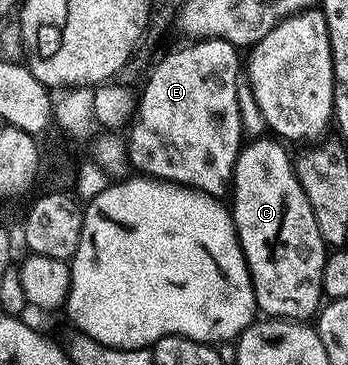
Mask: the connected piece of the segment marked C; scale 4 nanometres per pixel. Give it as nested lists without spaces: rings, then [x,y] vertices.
[[[257,136],[255,139],[252,139],[257,139],[257,141],[252,141],[249,143],[249,145],[247,142],[247,144],[245,144],[243,148],[241,148],[240,154],[236,157],[234,184],[230,190],[230,202],[232,201],[232,205],[230,204],[230,212],[232,214],[232,221],[236,224],[236,237],[240,241],[240,246],[242,247],[242,251],[244,252],[244,258],[246,259],[246,263],[248,264],[248,274],[250,274],[250,276],[252,277],[252,286],[254,287],[254,295],[256,296],[257,310],[259,310],[261,314],[267,315],[269,318],[272,319],[283,319],[286,321],[298,321],[304,323],[307,322],[309,319],[315,318],[317,316],[318,310],[321,308],[322,305],[322,298],[324,297],[324,288],[322,287],[322,267],[324,266],[324,259],[326,256],[326,246],[324,240],[322,239],[322,235],[318,235],[318,223],[314,223],[314,211],[310,211],[310,199],[306,199],[306,191],[302,191],[302,187],[300,186],[300,184],[298,183],[298,179],[296,178],[293,158],[291,156],[288,158],[287,151],[283,149],[283,147],[285,148],[285,146],[281,144],[279,140],[273,139],[271,136],[268,136],[269,138],[259,137],[260,136]]]

